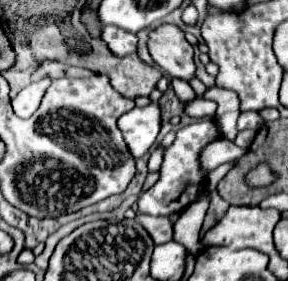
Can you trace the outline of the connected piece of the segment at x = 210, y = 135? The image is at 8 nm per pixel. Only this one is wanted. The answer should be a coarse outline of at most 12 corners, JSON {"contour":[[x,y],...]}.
{"contour":[[213,119],[179,129],[159,181],[139,197],[147,215],[179,213],[203,181],[201,147],[217,137]]}

